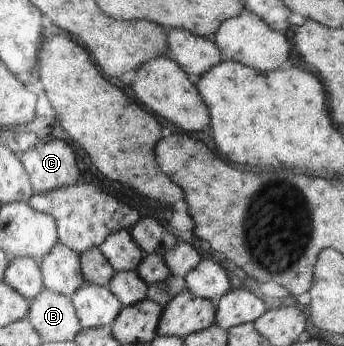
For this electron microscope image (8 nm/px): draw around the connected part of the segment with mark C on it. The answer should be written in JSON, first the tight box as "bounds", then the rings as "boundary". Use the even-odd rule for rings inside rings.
{"bounds":[19,139,81,193],"boundary":[[[51,139],[49,143],[39,142],[33,149],[24,151],[19,158],[34,193],[73,185],[81,180],[73,149],[61,139]]]}

